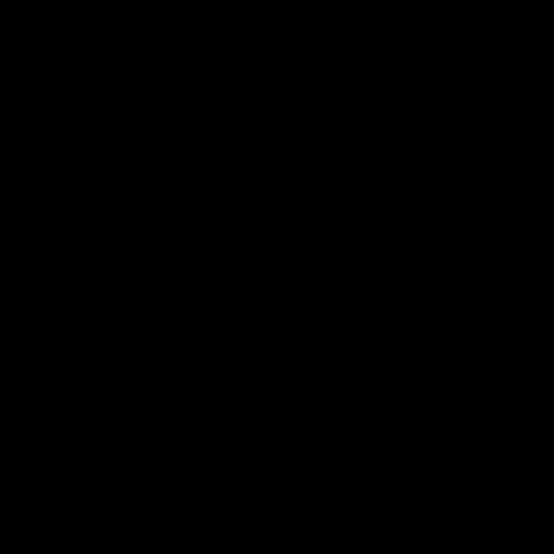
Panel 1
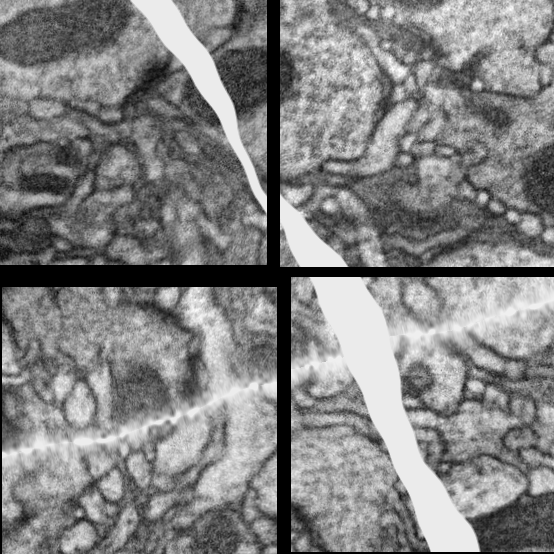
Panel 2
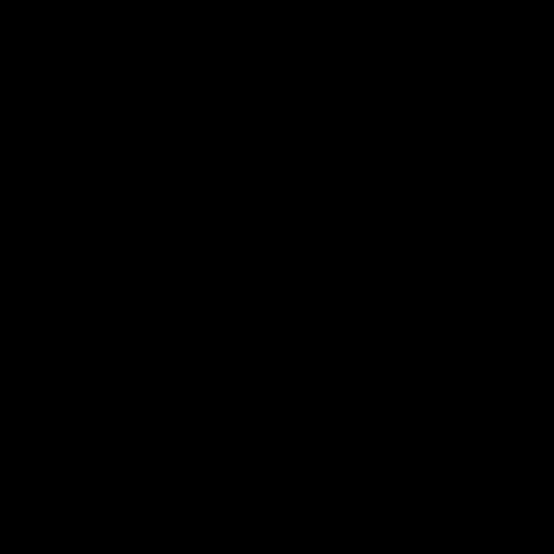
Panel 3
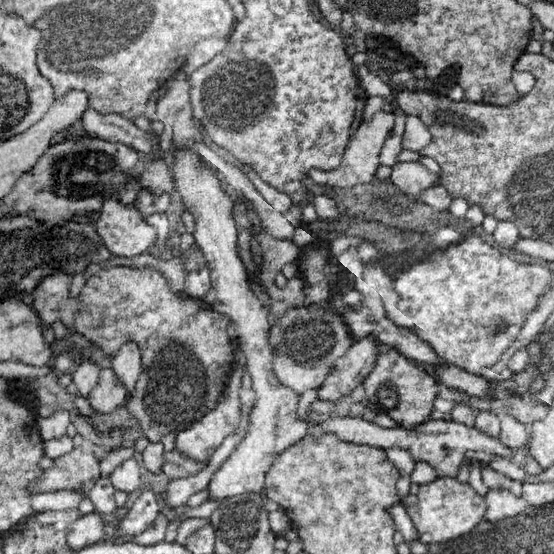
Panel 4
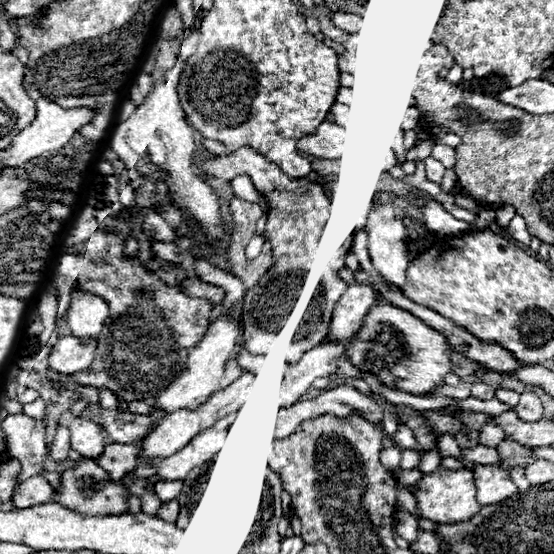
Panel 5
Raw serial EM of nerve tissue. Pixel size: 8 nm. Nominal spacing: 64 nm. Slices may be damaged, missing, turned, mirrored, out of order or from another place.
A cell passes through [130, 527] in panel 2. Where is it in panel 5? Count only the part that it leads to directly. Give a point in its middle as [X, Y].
[121, 458]

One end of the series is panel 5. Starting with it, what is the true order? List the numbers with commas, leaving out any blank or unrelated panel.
5, 4, 2

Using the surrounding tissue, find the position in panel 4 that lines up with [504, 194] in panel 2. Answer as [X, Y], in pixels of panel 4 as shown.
[484, 204]

